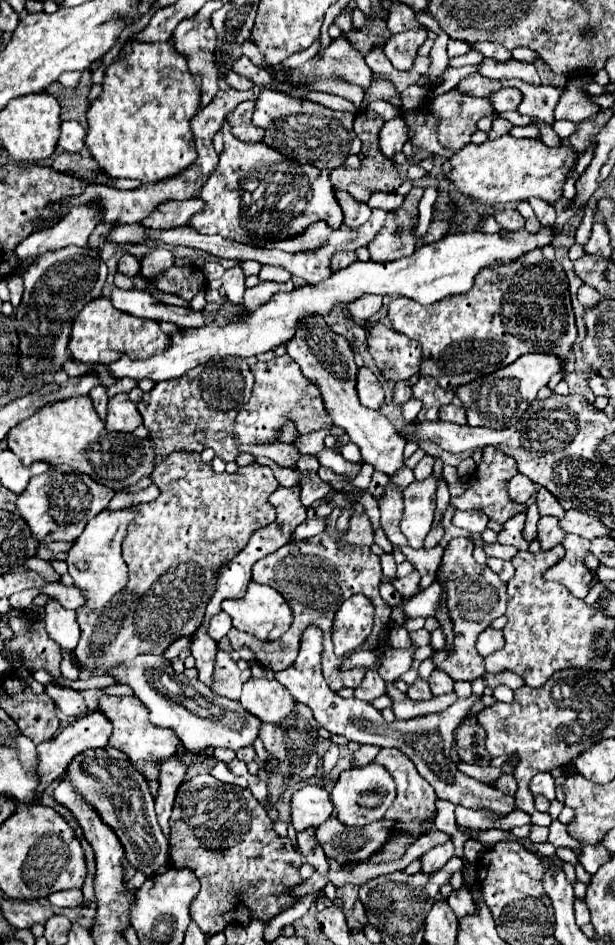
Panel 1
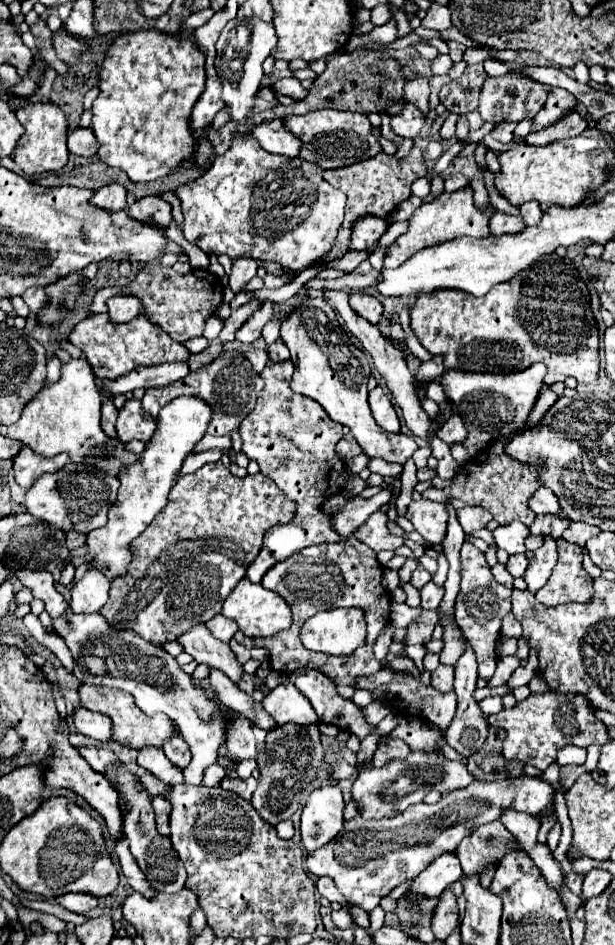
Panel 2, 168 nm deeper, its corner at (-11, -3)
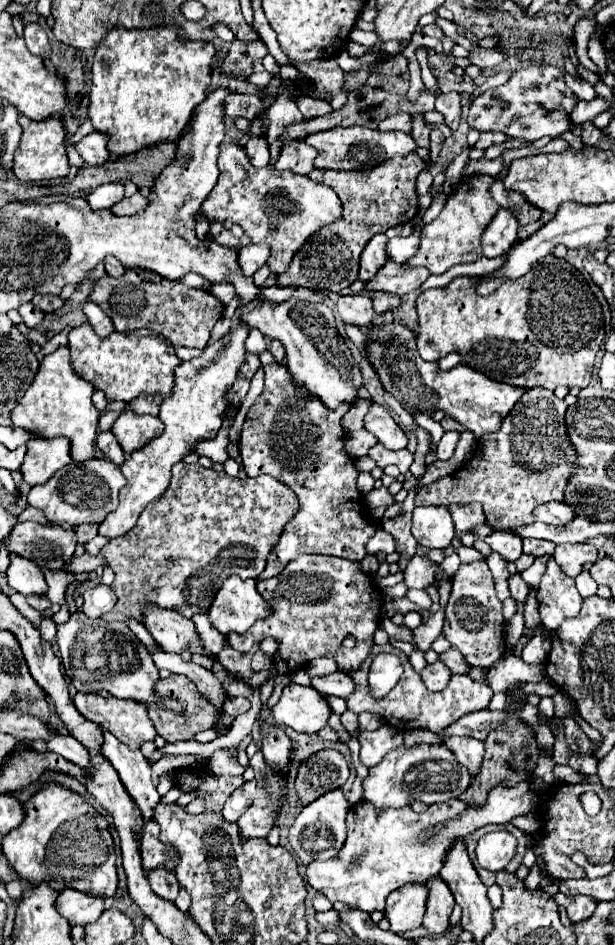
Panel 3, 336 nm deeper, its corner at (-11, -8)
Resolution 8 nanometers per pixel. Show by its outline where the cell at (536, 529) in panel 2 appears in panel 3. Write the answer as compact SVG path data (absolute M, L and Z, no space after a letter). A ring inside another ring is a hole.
M523 540L523 554L531 554L531 556L545 556L545 554L551 554L555 550L555 544L553 542L545 542L545 540Z

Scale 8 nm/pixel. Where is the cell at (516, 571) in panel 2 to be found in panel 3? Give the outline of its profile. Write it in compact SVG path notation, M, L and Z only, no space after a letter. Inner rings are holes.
M515 574L509 578L509 590L511 590L511 598L525 604L527 596L529 596L529 586L523 582L521 574Z

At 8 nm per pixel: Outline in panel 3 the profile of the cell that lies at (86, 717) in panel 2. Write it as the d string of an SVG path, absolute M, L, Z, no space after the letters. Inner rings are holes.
M105 732L103 754L107 756L107 760L111 760L113 768L117 770L123 782L123 788L141 810L143 822L147 824L149 820L153 820L153 810L161 796L157 788L151 784L151 766L143 758L143 754L139 750L129 750L109 732Z

